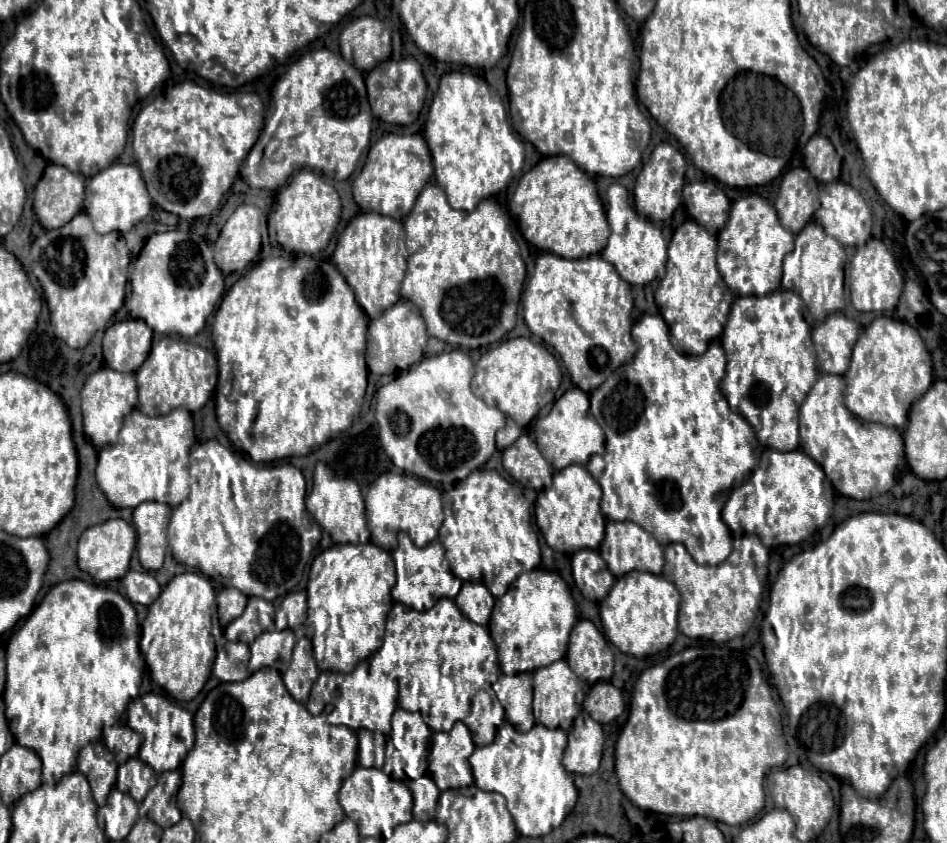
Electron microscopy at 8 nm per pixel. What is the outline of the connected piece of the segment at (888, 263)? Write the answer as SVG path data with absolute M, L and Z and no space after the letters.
M870 239L860 247L850 261L850 299L858 311L894 311L904 287L904 279L898 265L886 245L878 239Z

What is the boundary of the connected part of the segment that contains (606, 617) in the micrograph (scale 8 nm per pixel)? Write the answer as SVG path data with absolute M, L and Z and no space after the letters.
M632 571L624 577L618 577L608 597L600 603L604 635L622 653L628 653L634 657L660 653L676 639L678 607L680 607L680 593L670 581L654 573Z

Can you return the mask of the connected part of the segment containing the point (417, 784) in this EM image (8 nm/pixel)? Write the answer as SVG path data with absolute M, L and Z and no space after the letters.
M424 775L416 781L410 781L408 787L414 797L414 819L416 821L432 821L434 813L436 813L438 795L440 795L440 789L432 781L432 777Z

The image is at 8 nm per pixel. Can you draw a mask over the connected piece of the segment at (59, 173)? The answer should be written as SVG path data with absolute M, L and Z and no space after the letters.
M50 163L34 189L34 213L44 229L60 229L82 211L84 177Z

